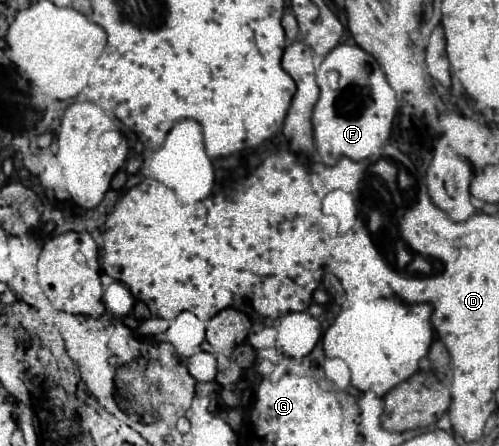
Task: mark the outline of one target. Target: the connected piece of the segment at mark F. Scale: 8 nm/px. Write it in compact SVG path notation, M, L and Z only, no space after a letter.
M338 44L320 64L318 74L326 76L326 72L338 70L340 82L338 88L332 90L328 84L320 86L320 98L314 106L314 140L318 148L318 156L326 166L334 166L340 156L348 156L352 160L364 160L378 154L384 142L390 138L392 122L396 114L396 94L386 82L386 76L380 64L364 52L360 46Z

